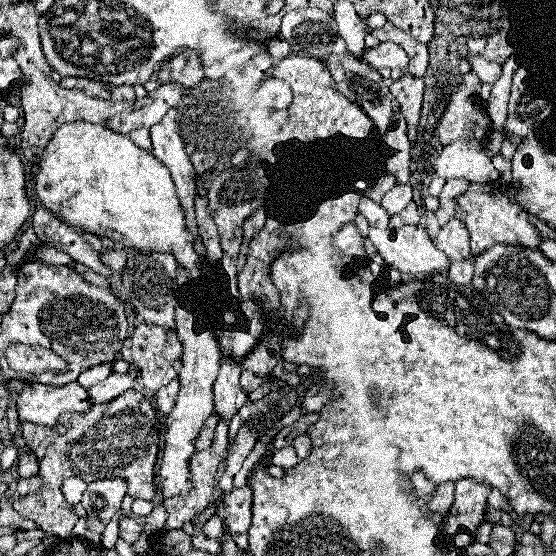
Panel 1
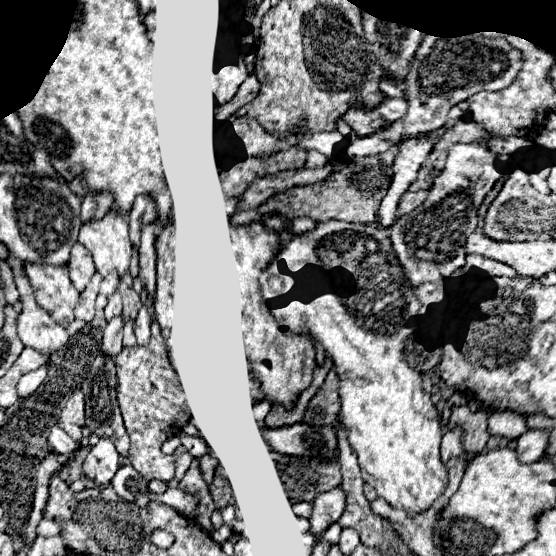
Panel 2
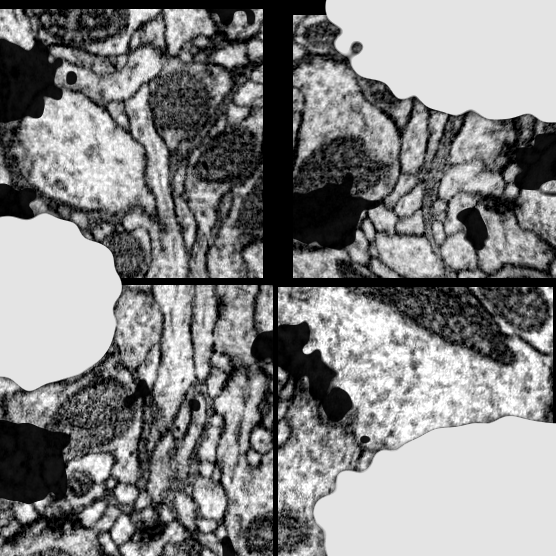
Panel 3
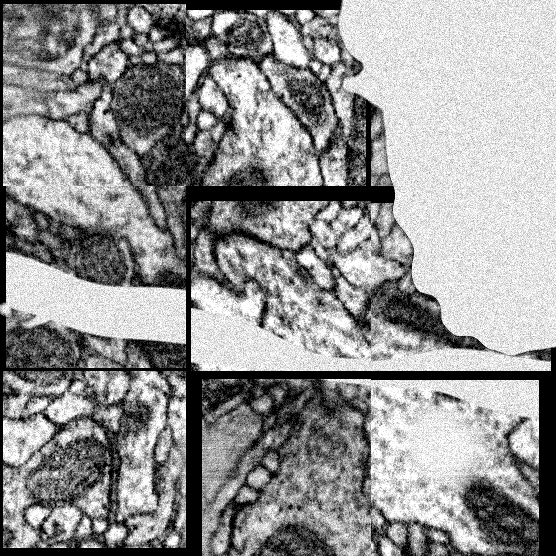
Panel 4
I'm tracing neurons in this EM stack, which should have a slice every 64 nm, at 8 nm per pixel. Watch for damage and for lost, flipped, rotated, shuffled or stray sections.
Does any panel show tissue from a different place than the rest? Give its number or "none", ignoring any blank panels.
none

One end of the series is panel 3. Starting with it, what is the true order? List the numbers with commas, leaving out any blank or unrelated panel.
3, 1, 4, 2

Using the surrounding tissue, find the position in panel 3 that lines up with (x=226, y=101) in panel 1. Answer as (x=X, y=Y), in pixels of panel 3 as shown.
(x=190, y=83)

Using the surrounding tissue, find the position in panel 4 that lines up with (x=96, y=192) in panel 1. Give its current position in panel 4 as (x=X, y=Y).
(x=37, y=178)

